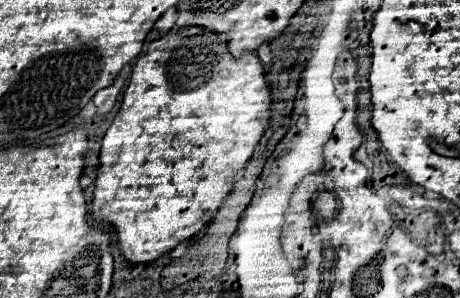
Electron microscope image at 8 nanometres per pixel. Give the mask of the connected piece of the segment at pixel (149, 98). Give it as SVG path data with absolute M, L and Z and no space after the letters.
M174 27L148 45L148 51L136 61L136 65L132 69L130 83L122 95L120 111L116 113L110 129L104 135L102 149L100 149L100 169L98 169L94 199L92 199L92 215L96 219L108 221L116 227L120 251L128 261L132 261L132 263L154 261L160 255L172 251L180 241L196 235L208 221L212 221L212 217L224 203L226 195L232 191L234 175L244 169L246 161L252 157L254 147L258 145L260 137L264 135L264 131L268 127L270 105L272 105L272 91L264 79L262 61L258 59L258 55L254 51L244 51L240 57L232 57L232 53L228 51L228 41L224 39L222 33L210 33L204 27L180 27L180 29Z

